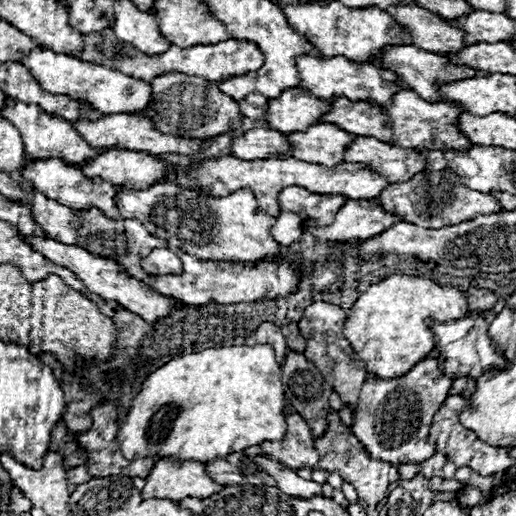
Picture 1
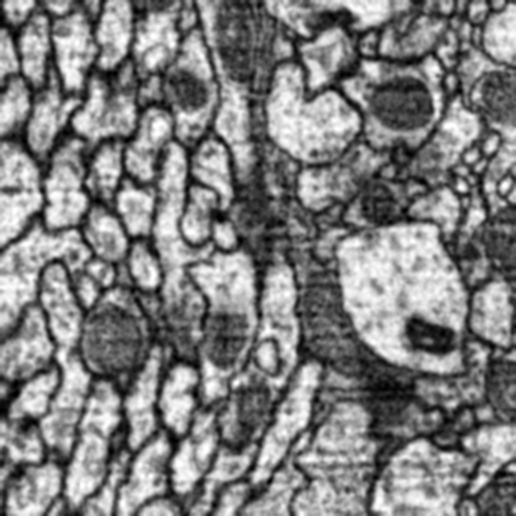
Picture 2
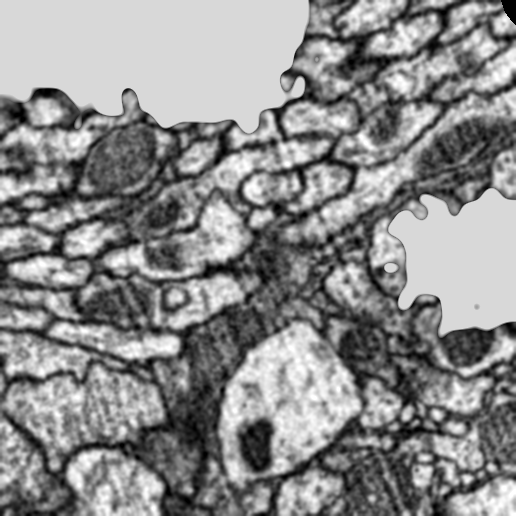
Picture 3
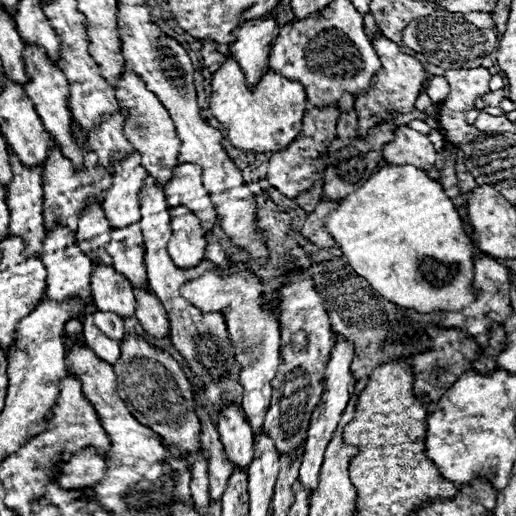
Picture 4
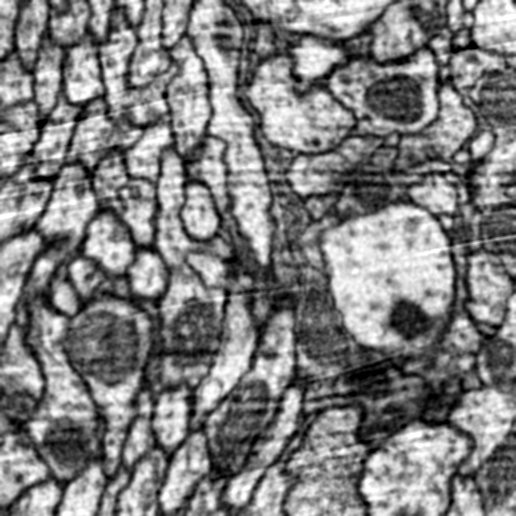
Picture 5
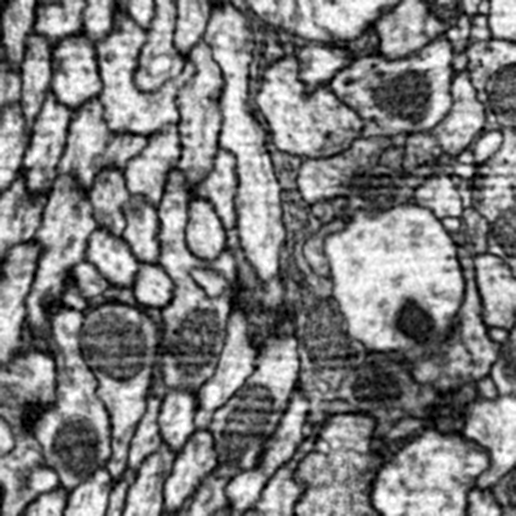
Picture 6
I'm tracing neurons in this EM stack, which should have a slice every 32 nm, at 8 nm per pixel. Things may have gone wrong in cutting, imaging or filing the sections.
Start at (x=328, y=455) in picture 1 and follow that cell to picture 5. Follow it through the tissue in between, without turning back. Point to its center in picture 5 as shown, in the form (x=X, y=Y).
(x=439, y=141)

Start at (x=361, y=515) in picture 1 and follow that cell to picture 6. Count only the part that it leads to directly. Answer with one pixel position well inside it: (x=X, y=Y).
(x=490, y=143)

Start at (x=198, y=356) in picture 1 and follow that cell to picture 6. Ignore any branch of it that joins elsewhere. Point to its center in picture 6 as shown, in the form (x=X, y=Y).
(x=398, y=274)

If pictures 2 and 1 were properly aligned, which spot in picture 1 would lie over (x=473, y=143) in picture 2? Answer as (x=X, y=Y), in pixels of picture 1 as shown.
(x=359, y=490)

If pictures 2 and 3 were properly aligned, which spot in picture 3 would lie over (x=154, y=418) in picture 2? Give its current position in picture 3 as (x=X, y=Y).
(x=68, y=225)

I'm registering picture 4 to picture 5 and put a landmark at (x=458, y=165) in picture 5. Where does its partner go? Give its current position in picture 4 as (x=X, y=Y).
(x=420, y=111)

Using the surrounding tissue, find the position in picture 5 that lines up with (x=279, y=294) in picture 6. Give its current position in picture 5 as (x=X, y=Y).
(x=275, y=285)

